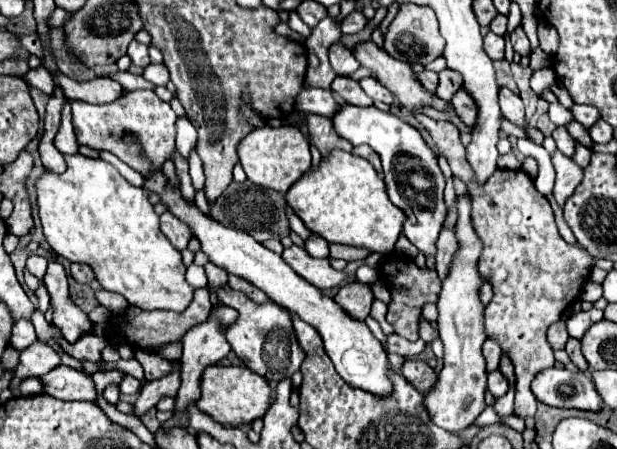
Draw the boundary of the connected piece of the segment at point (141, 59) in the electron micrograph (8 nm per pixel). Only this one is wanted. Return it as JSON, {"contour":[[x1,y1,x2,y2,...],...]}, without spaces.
{"contour":[[131,41,129,43,129,49,127,49,127,55,131,57,131,61,137,65,137,67,147,67,149,65,149,53,147,53,147,45,143,43,137,43,137,41]]}

